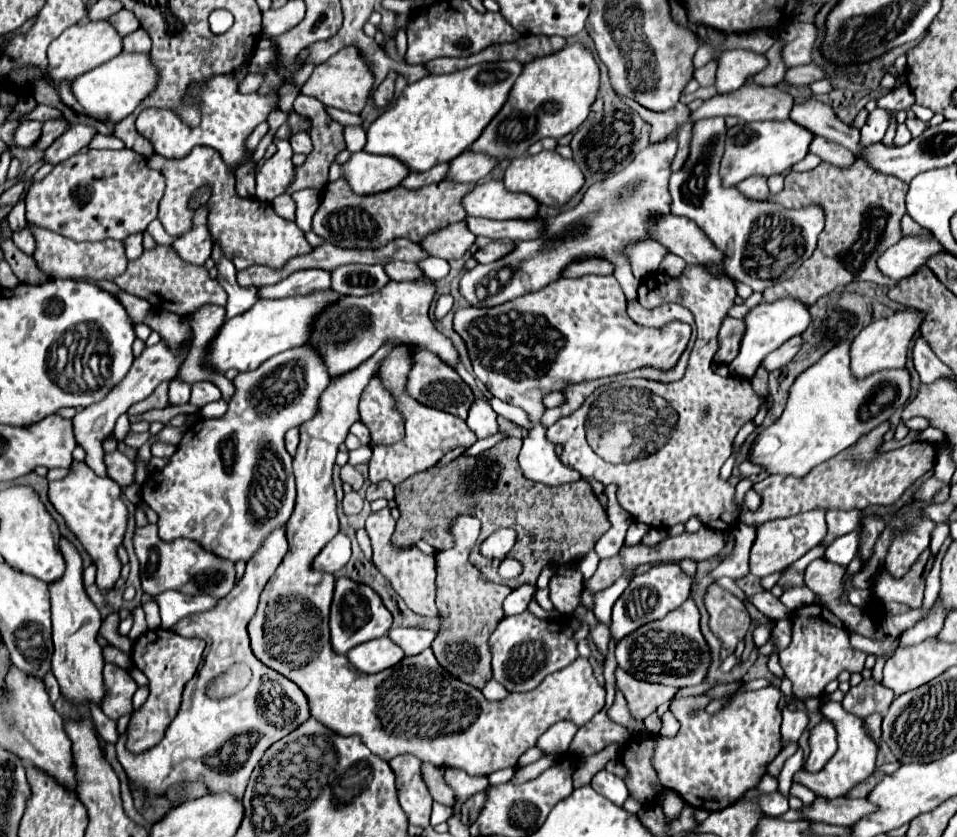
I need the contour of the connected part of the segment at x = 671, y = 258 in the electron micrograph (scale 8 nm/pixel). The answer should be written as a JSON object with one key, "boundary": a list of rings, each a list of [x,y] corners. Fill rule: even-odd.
{"boundary":[[[669,253],[669,255],[663,259],[659,271],[661,271],[661,273],[669,273],[671,277],[679,277],[679,275],[683,273],[685,265],[687,265],[687,263],[685,263],[681,257],[675,257],[673,253]]]}

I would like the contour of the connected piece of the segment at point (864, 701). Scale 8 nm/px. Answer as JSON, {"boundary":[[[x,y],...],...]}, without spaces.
{"boundary":[[[863,679],[857,687],[851,687],[849,693],[843,697],[843,709],[853,713],[861,719],[869,717],[871,713],[885,713],[891,705],[895,695],[881,683],[873,679]]]}

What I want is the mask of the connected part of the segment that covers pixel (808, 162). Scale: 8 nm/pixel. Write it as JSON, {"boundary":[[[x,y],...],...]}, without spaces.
{"boundary":[[[807,154],[806,157],[801,160],[797,165],[793,165],[793,171],[809,171],[813,167],[817,167],[821,162],[821,159],[813,154]]]}

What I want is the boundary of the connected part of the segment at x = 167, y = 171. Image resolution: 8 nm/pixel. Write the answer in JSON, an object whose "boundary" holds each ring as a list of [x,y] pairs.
{"boundary":[[[197,145],[187,157],[179,161],[167,161],[165,157],[153,155],[151,161],[147,159],[149,169],[161,171],[165,177],[165,195],[159,203],[159,221],[163,223],[165,231],[169,235],[183,235],[191,229],[193,225],[193,211],[187,209],[187,201],[191,199],[191,193],[203,185],[211,185],[211,201],[207,203],[209,207],[209,233],[213,241],[221,243],[221,249],[227,253],[231,263],[235,265],[237,271],[247,269],[251,265],[267,265],[273,269],[283,267],[291,257],[311,253],[311,245],[303,237],[303,231],[291,223],[281,219],[271,203],[259,201],[255,197],[241,199],[235,193],[235,177],[233,173],[227,173],[225,161],[215,153],[211,147]]]}

